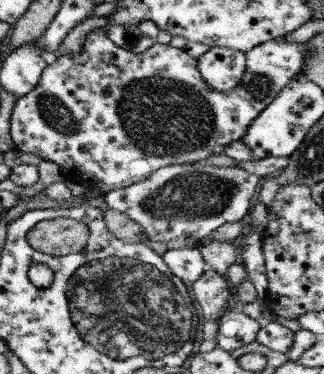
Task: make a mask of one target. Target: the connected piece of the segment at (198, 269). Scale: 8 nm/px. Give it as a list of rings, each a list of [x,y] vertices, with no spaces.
[[[198,247],[169,249],[160,257],[181,283],[195,282],[207,269]]]

